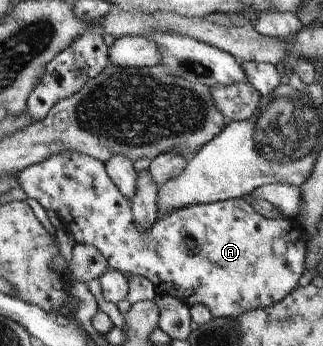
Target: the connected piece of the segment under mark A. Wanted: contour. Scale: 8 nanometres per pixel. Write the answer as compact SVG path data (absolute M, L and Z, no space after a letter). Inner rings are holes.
M65 149L24 168L16 179L29 198L56 212L64 224L63 228L74 236L77 243L98 248L111 269L125 275L127 272L143 275L153 283L157 293L177 297L188 307L204 304L214 317L239 317L279 302L297 288L298 280L306 270L307 240L300 226L289 219L262 215L241 198L195 203L159 213L155 222L142 231L136 225L133 201L109 178L104 163L91 155Z

